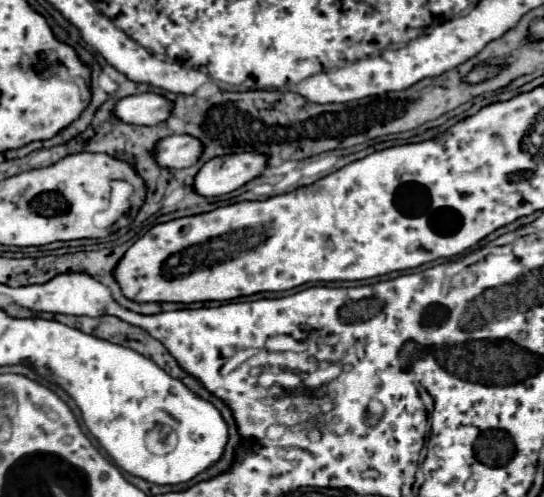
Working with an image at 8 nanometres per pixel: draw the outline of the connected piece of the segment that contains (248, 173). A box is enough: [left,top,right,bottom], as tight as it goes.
[194,152,268,196]

